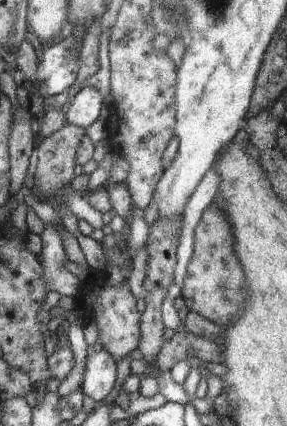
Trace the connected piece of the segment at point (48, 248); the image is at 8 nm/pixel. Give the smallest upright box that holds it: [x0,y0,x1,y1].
[39,223,81,299]

